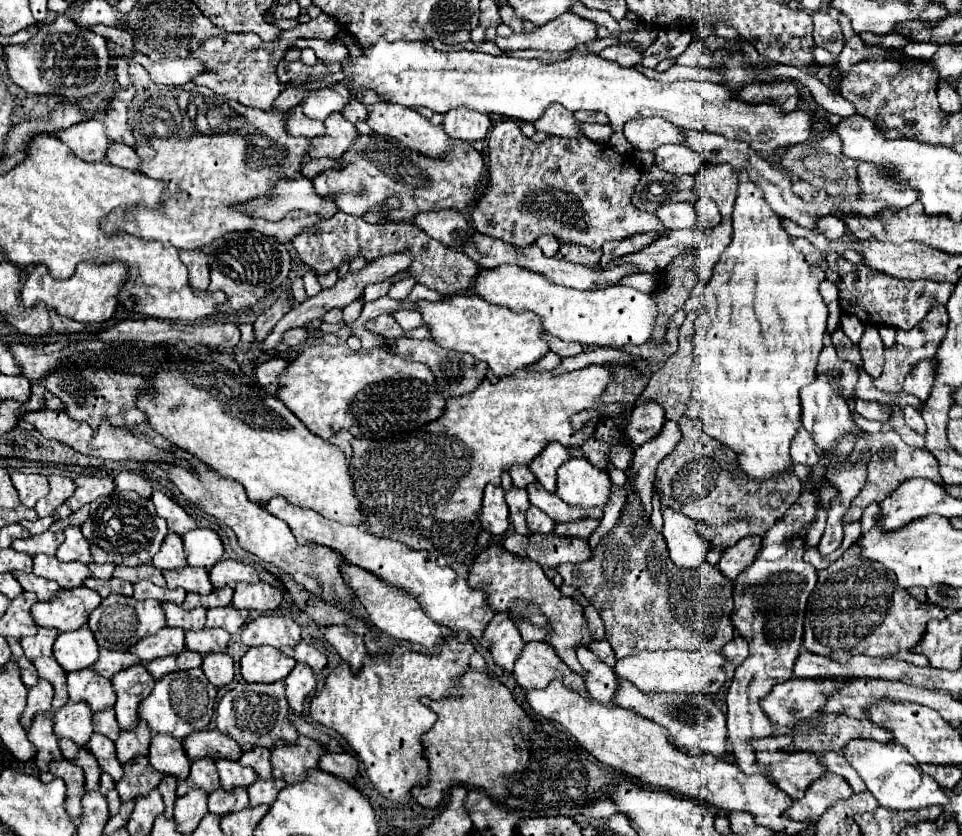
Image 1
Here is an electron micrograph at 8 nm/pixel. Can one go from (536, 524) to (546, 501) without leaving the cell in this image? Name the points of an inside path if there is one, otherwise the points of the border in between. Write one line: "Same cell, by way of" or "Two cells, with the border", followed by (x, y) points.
Two cells, with the border (530, 504), (545, 512), (557, 523)

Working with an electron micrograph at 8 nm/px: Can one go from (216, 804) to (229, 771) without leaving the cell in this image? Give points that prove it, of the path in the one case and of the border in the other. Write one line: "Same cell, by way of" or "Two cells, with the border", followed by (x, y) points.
Two cells, with the border (221, 787), (225, 788), (228, 792), (234, 791), (236, 788), (247, 789)

